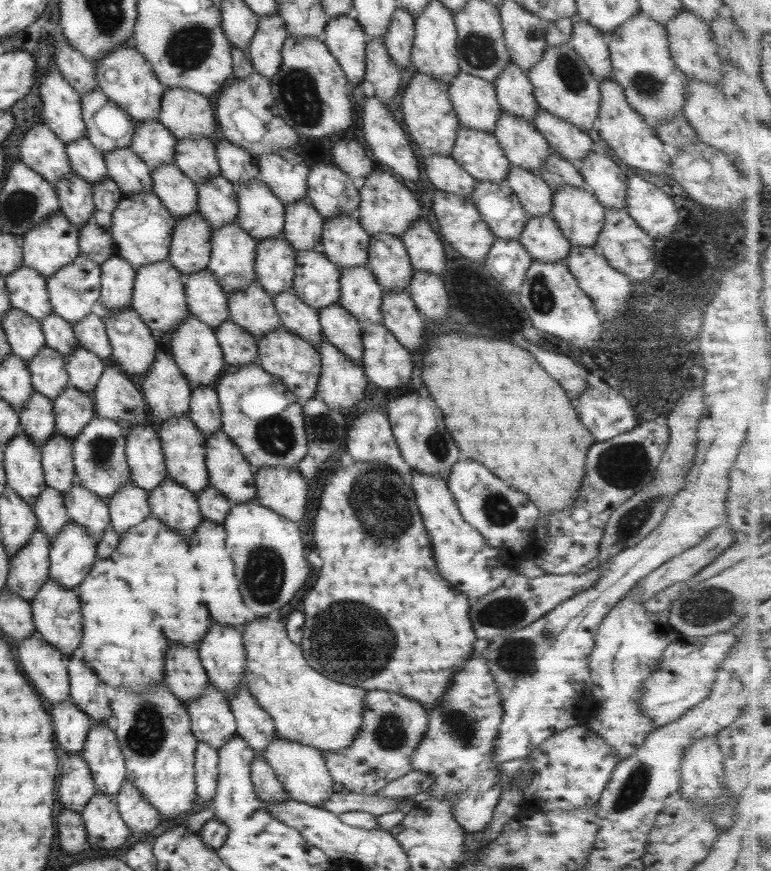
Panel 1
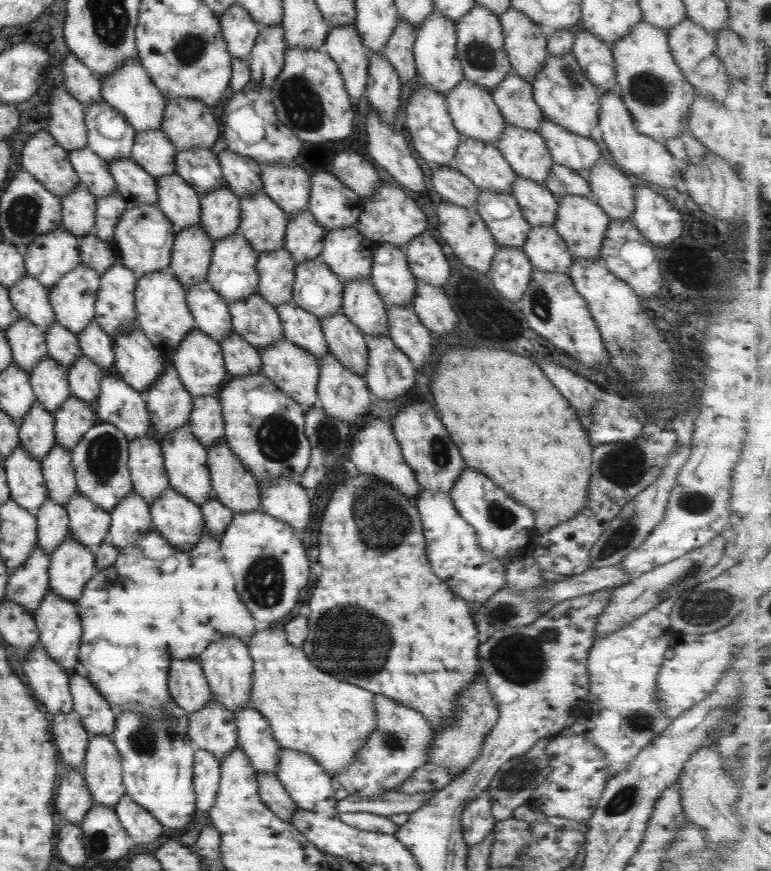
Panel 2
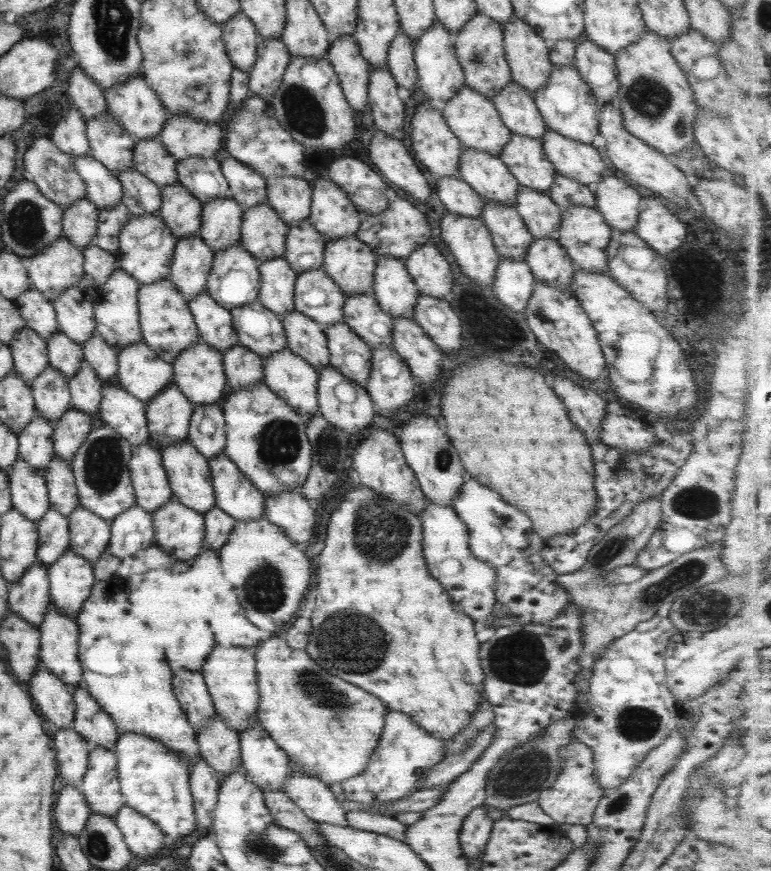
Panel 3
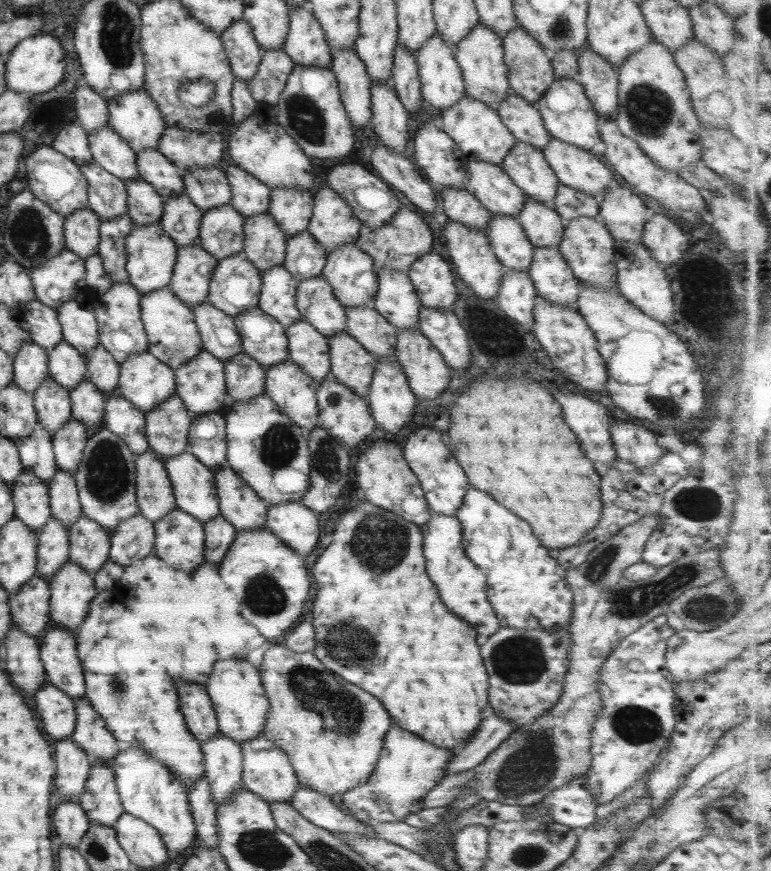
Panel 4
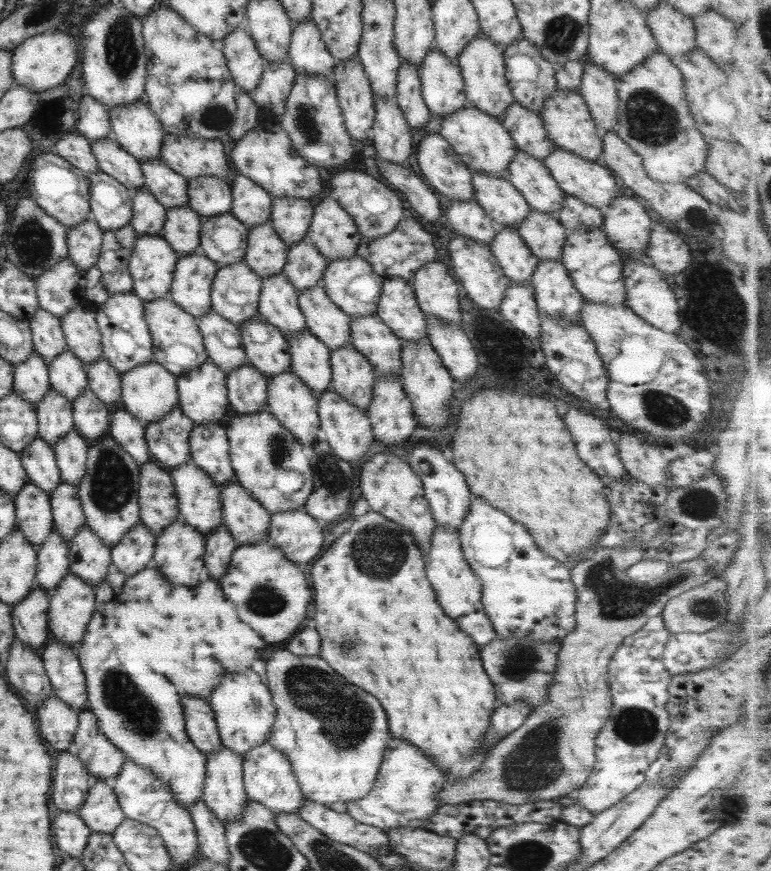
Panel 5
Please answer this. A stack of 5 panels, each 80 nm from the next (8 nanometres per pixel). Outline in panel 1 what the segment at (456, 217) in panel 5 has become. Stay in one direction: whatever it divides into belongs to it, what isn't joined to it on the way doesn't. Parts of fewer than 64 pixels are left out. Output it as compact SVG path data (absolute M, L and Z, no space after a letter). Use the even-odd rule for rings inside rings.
M442 154L425 156L423 166L427 179L436 190L467 198L473 193L474 179L465 173L461 165L457 164L449 154L448 156Z

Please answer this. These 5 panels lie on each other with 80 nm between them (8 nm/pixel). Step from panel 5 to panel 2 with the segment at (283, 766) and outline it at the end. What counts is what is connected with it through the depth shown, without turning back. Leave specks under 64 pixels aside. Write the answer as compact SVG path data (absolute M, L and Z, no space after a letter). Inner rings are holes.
M249 703L244 708L234 714L234 724L236 727L237 746L245 753L249 764L256 772L276 772L278 761L277 753L280 746L272 737L271 728L265 717L263 717L255 708L251 708Z

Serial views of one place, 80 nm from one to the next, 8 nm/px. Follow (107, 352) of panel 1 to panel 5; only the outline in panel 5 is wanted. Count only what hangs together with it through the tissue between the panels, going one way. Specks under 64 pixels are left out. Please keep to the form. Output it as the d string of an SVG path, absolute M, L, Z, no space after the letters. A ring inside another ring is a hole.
M100 356L87 364L86 388L106 407L113 408L120 400L120 374Z

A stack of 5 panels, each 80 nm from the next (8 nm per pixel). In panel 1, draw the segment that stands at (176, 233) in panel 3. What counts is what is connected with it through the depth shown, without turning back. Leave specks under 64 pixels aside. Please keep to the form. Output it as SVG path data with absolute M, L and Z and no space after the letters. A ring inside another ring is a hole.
M168 162L150 170L151 190L174 218L196 211L195 184L185 177L175 163Z

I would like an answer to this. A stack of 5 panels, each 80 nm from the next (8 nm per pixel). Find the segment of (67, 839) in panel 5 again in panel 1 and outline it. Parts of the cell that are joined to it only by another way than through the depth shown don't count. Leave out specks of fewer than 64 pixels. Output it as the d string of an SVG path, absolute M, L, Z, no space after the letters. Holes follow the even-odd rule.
M67 752L63 768L65 774L59 776L57 786L59 806L80 813L82 806L94 795L95 784L92 776L79 752L78 754Z

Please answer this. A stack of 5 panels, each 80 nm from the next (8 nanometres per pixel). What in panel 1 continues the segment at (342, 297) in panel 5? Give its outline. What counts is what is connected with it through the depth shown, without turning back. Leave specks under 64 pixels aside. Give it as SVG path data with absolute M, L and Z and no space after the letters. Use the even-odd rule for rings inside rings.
M337 213L322 224L319 250L335 268L367 266L369 235L354 216Z

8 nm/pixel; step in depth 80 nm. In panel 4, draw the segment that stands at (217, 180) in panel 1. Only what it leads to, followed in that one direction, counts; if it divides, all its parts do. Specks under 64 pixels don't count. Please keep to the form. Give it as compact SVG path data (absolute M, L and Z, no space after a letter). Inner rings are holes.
M229 204L202 212L197 239L198 246L205 252L208 252L215 260L241 252L241 248L243 247L243 223L244 219ZM219 232L231 232L233 240L229 244L221 244L221 240L217 238Z

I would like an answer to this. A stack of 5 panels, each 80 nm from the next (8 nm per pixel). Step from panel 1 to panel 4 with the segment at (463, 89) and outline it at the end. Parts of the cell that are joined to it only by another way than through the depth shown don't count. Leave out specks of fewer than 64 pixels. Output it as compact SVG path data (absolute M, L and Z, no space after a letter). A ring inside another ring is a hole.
M464 95L453 106L440 111L440 130L457 145L463 159L499 164L516 143L513 135L503 126L496 109Z

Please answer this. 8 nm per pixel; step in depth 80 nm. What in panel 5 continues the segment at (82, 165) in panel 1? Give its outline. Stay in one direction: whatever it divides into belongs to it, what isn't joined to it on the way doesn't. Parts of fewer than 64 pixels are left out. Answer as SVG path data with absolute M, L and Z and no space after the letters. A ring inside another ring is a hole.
M99 170L89 175L88 184L89 217L102 232L115 231L130 222L130 190Z

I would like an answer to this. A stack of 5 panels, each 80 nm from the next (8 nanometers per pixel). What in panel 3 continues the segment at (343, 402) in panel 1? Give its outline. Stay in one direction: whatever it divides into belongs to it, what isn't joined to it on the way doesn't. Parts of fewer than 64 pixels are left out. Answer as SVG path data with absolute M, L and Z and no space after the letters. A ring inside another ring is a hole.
M330 366L322 368L318 372L318 379L316 382L316 403L318 404L317 413L320 414L331 426L335 428L340 428L343 432L347 434L359 434L363 432L365 428L369 428L371 421L373 420L374 414L374 402L369 398L367 391L363 386L358 384L355 386L355 382L345 378L338 370L333 370ZM347 380L350 384L355 387L355 399L350 403L343 403L339 401L335 394L333 393L333 388Z

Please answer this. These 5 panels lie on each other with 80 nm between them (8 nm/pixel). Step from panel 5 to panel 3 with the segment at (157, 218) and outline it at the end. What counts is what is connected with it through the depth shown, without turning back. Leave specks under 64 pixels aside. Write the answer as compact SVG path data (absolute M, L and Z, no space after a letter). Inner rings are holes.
M133 166L115 173L121 186L120 202L127 208L129 216L156 213L160 204L160 190L149 179L135 171Z

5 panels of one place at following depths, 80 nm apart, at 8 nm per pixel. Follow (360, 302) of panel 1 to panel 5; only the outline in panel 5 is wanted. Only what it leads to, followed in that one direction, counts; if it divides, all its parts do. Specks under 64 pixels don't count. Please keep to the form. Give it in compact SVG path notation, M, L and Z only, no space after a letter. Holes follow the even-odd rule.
M375 314L365 317L351 317L349 318L349 326L350 345L367 359L376 376L398 373L400 368L400 345L403 341L397 338L388 326L381 323L381 320Z

